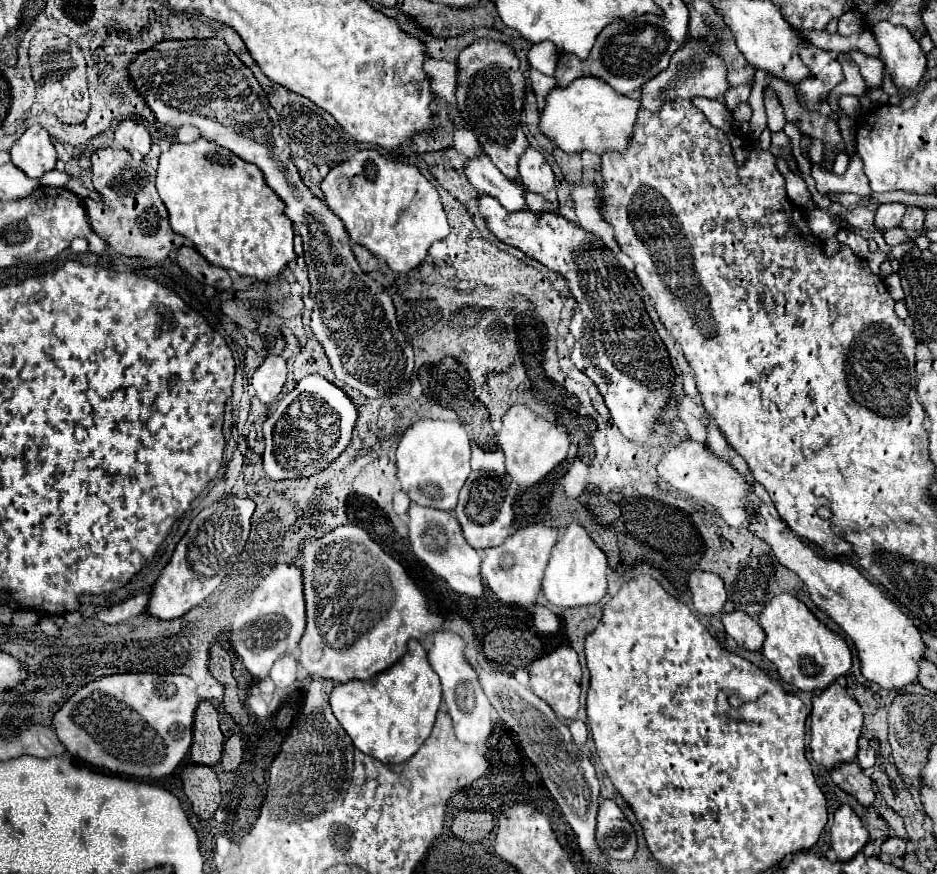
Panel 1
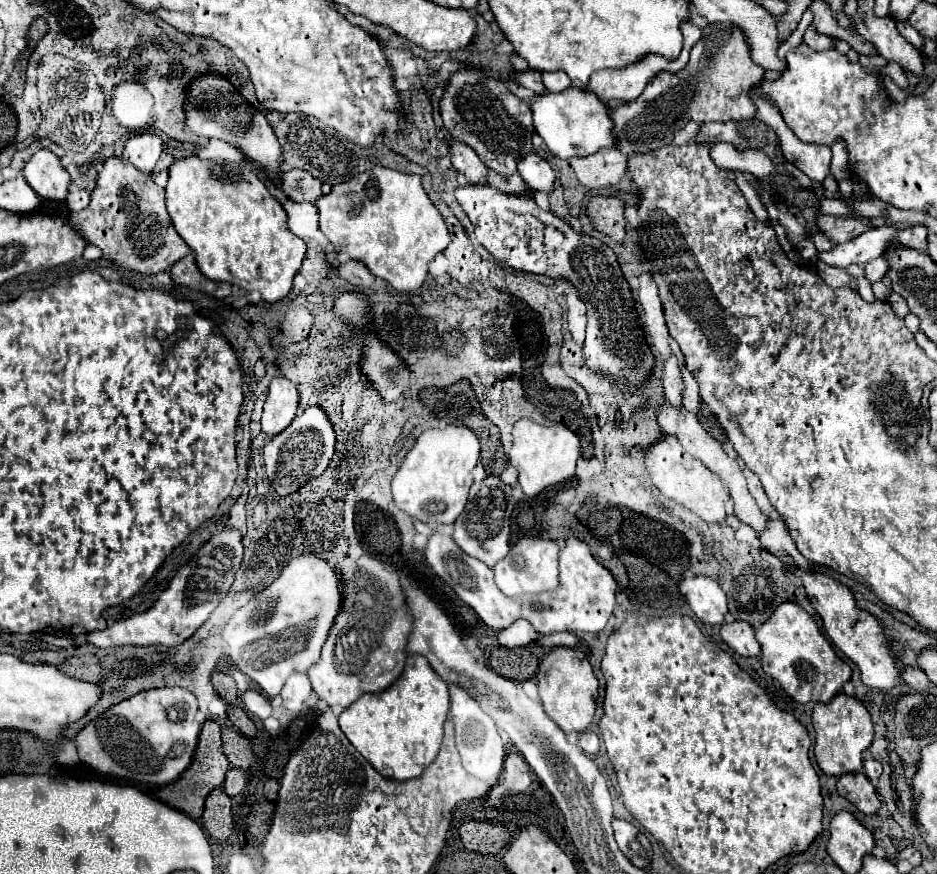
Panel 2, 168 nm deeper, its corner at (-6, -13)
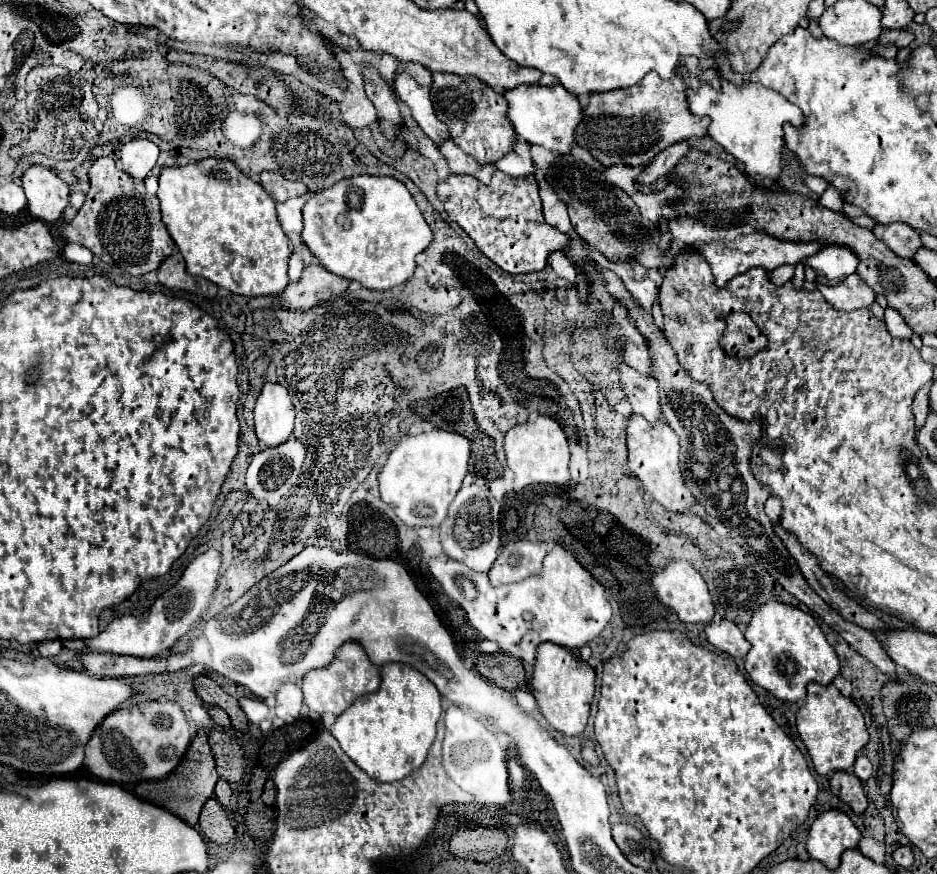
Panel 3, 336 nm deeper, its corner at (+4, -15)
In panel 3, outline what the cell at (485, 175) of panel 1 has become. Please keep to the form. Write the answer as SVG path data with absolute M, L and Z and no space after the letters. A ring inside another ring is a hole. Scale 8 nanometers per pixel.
M397 74L395 92L397 92L397 98L411 108L413 118L421 126L425 136L429 136L435 146L441 146L445 142L445 136L449 136L449 132L447 132L447 126L441 120L437 120L433 112L429 90L421 88L409 74Z

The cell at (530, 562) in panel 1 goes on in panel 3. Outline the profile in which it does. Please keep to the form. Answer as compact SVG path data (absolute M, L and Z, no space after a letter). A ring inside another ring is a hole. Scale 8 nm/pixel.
M519 540L507 544L497 556L489 570L489 580L493 586L503 586L511 582L521 582L543 568L543 558L547 554L545 542Z

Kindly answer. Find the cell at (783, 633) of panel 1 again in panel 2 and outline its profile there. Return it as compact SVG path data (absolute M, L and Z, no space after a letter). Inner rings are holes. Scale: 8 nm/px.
M783 602L755 632L761 644L761 668L781 684L789 698L799 704L829 702L837 696L843 684L851 678L851 668L845 664L831 642L819 632L813 616L793 602Z

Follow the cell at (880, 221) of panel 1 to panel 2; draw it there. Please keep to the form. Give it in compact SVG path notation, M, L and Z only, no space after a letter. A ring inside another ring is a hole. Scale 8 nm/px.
M881 226L881 228L871 228L863 234L859 234L857 238L853 238L851 242L839 244L829 252L819 254L819 260L829 264L829 266L837 266L837 268L849 268L851 264L867 264L879 256L883 256L883 252L887 250L887 246L895 240L895 234L899 230L891 228L891 226Z

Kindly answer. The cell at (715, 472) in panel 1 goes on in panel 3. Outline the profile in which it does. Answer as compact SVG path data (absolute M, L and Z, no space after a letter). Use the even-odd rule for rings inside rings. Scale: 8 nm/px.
M631 416L627 422L627 448L629 448L629 468L643 482L647 492L671 512L685 512L697 502L693 492L687 488L679 466L679 436L669 424L651 426L641 416Z

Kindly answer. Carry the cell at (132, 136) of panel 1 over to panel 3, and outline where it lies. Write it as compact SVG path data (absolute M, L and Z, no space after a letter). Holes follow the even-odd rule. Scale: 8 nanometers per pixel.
M133 138L121 146L121 168L135 180L143 180L155 166L159 148L147 138Z

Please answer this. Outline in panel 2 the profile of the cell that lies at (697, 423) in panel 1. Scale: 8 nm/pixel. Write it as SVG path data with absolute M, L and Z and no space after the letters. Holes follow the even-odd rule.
M675 354L663 362L663 378L661 378L661 382L663 382L665 398L667 398L669 402L673 402L675 406L681 406L683 380L681 380L679 362L677 362L677 356L675 356Z

